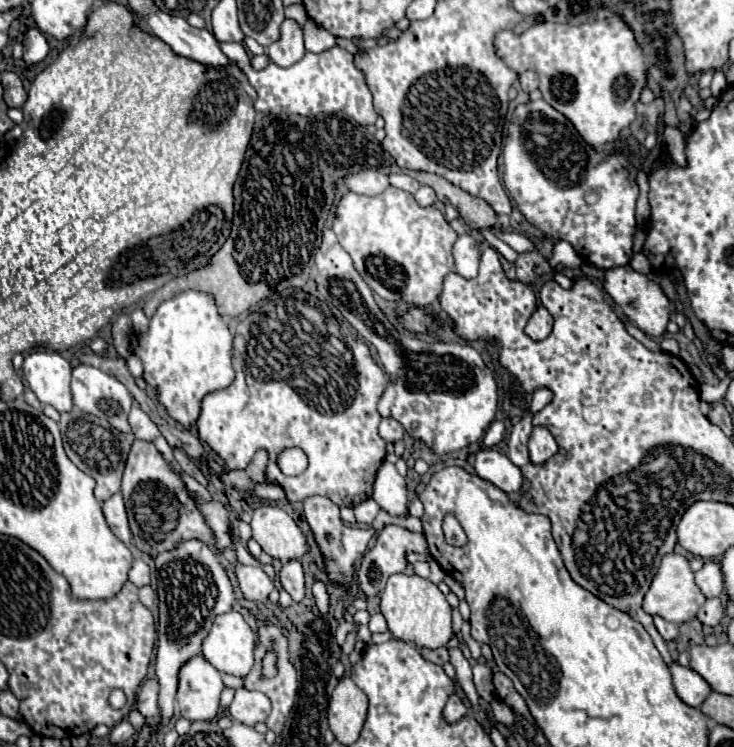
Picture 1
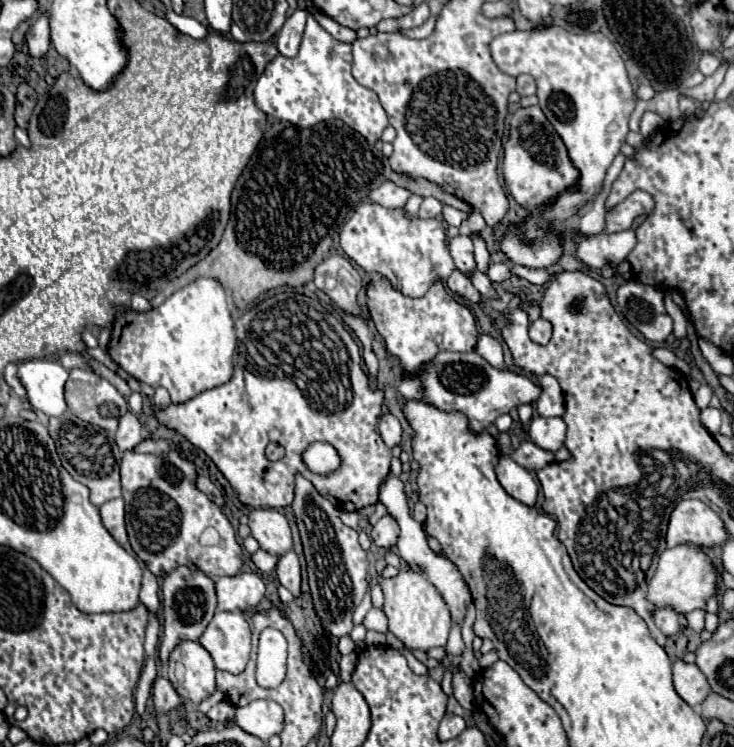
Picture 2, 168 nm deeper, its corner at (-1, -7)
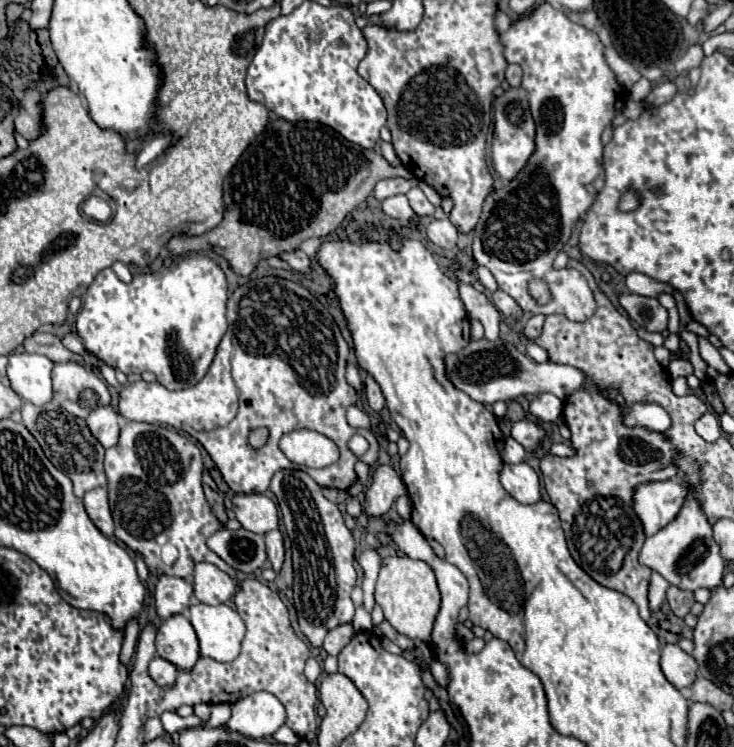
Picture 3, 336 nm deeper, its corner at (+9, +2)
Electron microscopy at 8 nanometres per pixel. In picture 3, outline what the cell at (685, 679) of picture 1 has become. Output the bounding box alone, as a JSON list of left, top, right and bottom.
[661,644,697,688]

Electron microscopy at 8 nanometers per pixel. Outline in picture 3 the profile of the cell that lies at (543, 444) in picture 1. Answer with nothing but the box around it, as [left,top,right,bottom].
[529,394,563,422]

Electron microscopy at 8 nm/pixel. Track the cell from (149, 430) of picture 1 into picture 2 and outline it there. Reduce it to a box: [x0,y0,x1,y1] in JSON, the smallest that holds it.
[115,413,143,451]

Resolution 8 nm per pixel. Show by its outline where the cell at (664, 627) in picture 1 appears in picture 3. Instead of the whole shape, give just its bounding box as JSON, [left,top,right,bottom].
[649,572,669,612]

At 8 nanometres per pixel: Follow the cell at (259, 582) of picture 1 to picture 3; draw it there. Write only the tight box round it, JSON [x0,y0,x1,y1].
[193,562,237,604]

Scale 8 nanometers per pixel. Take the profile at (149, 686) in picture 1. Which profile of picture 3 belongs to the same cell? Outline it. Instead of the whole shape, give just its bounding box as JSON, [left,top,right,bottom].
[149,656,179,686]

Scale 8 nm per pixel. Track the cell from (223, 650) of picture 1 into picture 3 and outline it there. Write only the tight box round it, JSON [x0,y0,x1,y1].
[189,604,245,664]

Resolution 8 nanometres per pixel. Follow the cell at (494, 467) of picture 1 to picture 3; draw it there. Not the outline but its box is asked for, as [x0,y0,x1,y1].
[501,464,541,504]

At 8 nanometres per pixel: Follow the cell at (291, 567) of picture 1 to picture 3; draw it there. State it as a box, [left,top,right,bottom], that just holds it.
[265,530,285,574]

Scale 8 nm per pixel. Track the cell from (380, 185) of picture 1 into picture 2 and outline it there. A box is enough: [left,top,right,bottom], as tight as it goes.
[369,181,411,209]

